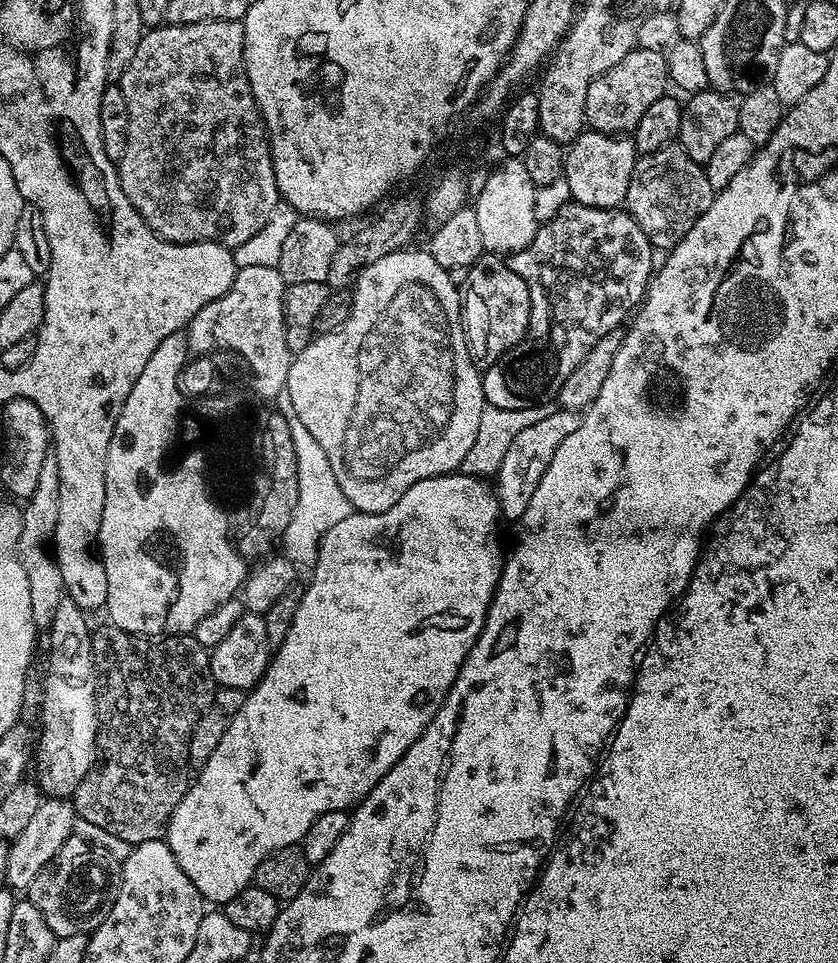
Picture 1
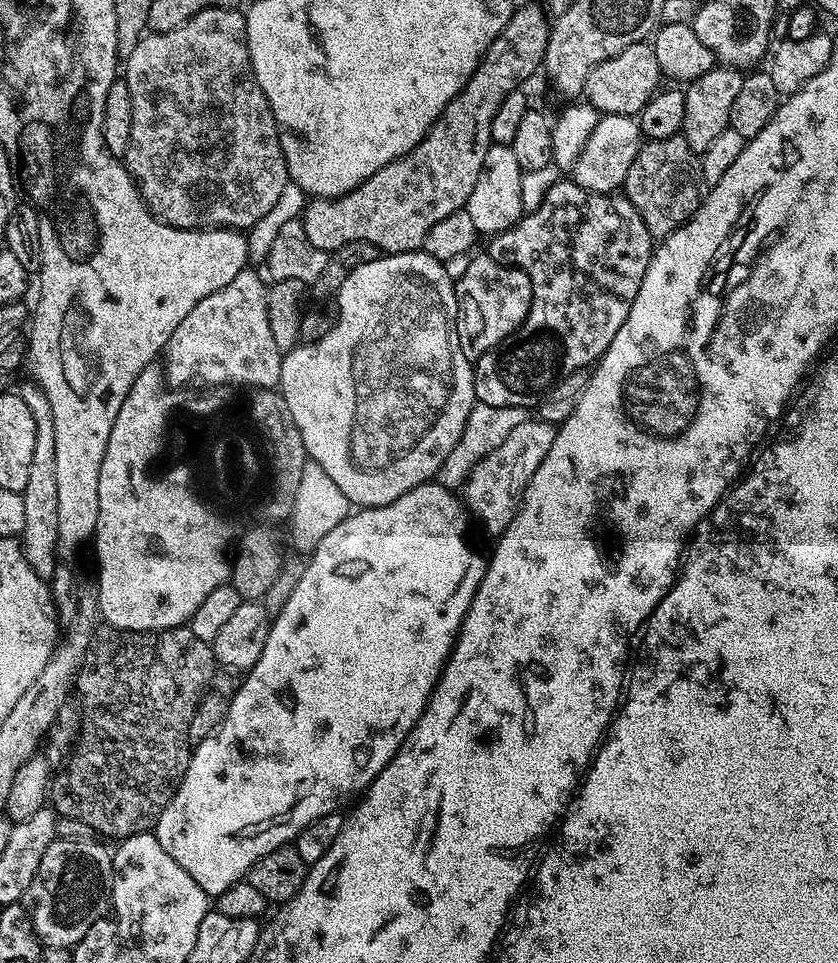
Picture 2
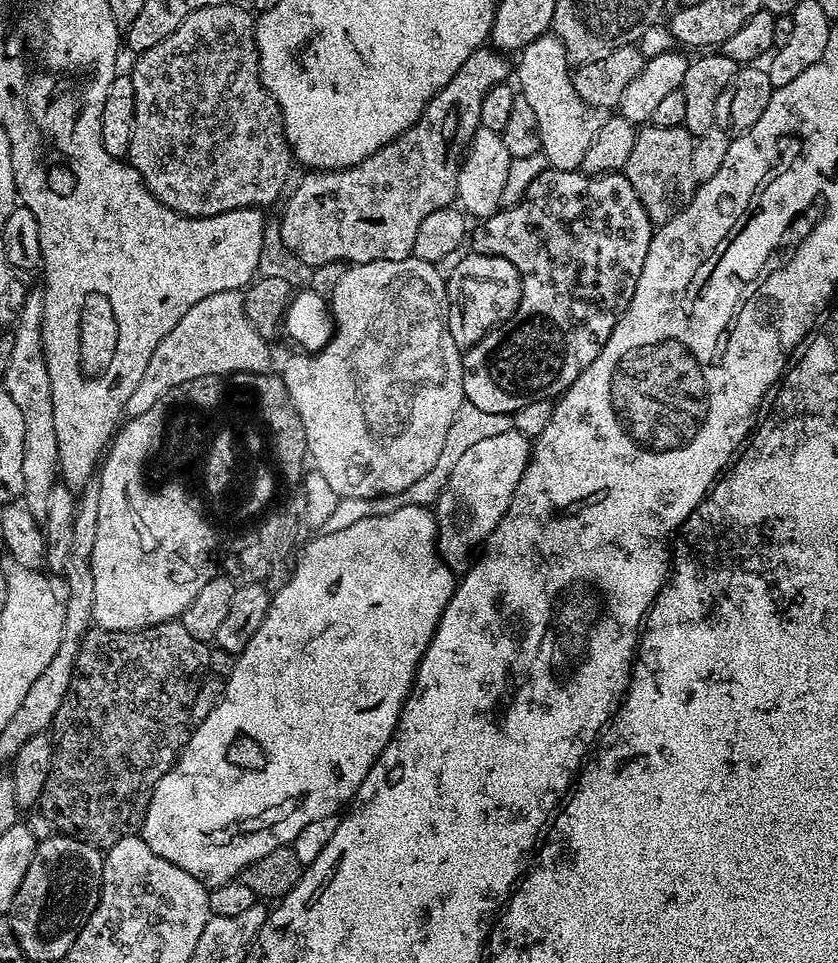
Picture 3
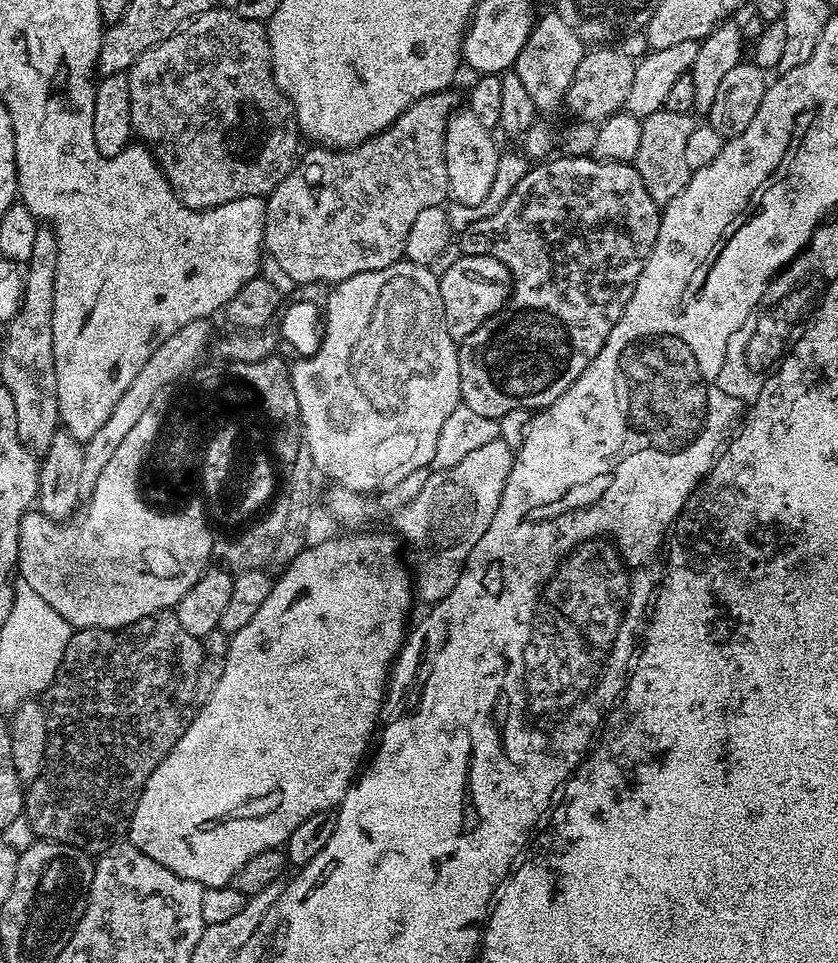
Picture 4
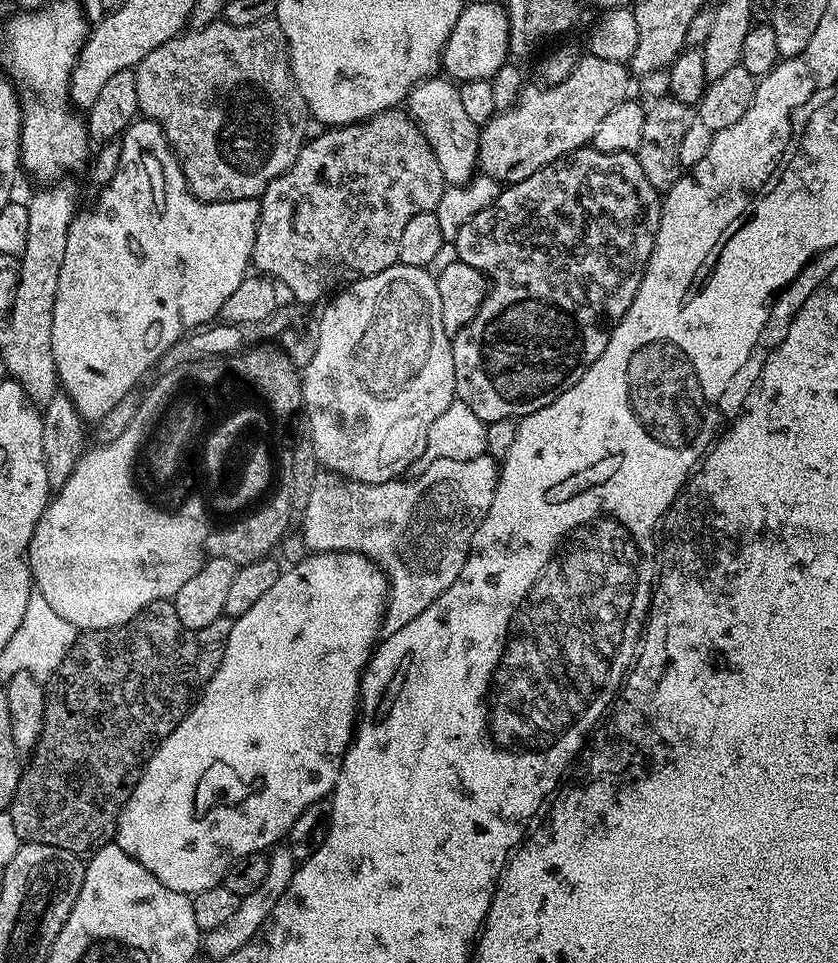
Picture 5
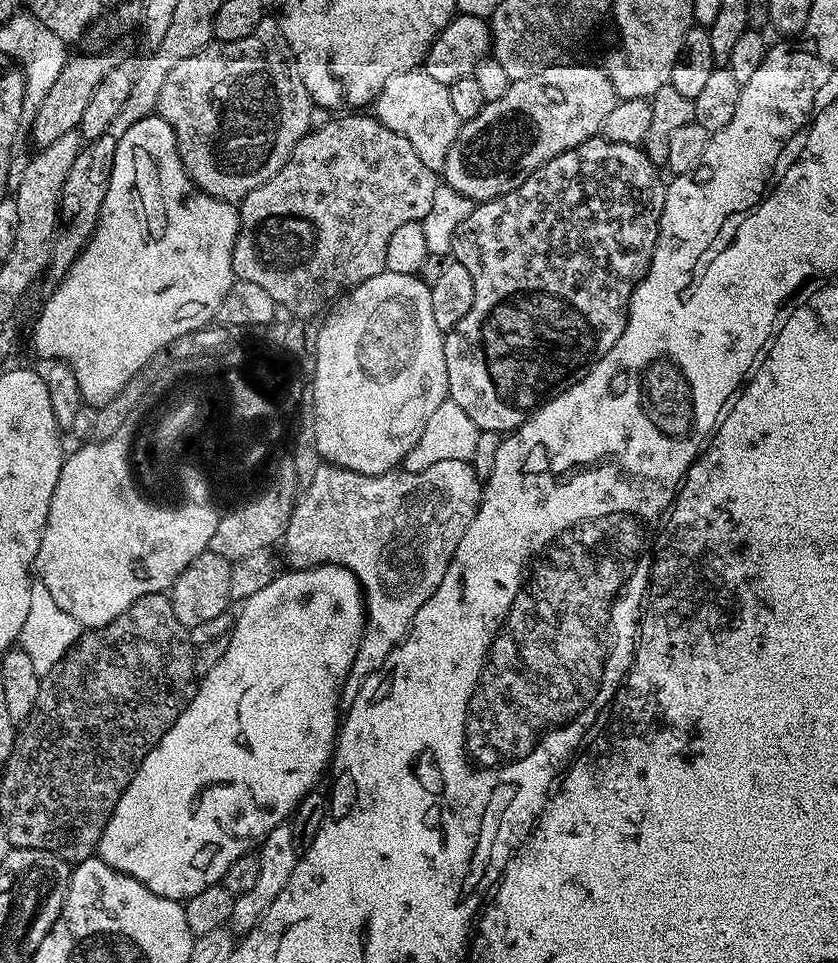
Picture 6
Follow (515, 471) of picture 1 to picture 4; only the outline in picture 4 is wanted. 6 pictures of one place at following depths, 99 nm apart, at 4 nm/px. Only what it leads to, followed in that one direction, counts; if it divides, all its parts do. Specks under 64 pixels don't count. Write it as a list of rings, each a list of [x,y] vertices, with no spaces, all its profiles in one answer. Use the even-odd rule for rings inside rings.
[[[500,439],[486,442],[486,446],[466,454],[458,466],[429,471],[422,490],[394,513],[395,535],[412,547],[415,595],[419,599],[421,596],[425,605],[437,604],[454,590],[470,550],[490,530],[490,521],[502,502],[502,490],[506,490],[506,478],[510,478],[513,459],[514,449],[506,446],[506,442]]]

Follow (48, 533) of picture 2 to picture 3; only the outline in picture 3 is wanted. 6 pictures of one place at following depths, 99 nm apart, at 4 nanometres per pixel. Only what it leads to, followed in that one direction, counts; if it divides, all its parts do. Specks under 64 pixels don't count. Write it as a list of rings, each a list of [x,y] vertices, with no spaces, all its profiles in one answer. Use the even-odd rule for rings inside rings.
[[[36,290],[27,296],[28,293],[19,305],[10,332],[14,338],[14,351],[10,353],[10,366],[6,366],[2,387],[10,394],[10,398],[14,398],[18,410],[22,410],[22,422],[26,425],[26,438],[22,446],[22,499],[30,510],[33,521],[43,522],[48,517],[50,490],[54,490],[58,483],[58,433],[54,430],[54,398],[50,390],[50,374],[46,370],[46,354],[42,342],[44,293]]]

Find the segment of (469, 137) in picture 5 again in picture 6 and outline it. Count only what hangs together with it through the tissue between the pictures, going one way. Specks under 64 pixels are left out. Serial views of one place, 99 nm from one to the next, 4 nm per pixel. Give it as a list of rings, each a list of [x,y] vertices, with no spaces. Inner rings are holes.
[[[423,70],[395,72],[375,98],[374,115],[390,130],[401,132],[430,170],[443,173],[446,156],[450,154],[450,146],[454,146],[454,138],[458,138],[462,123],[450,102],[448,85],[430,78]]]

